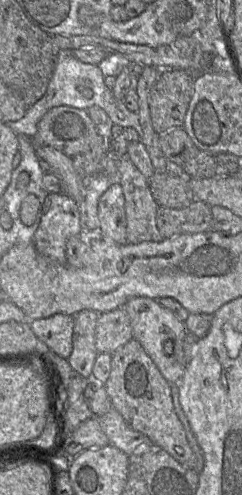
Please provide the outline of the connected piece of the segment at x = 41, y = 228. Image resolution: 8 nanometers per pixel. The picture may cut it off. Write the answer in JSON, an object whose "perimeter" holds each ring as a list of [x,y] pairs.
{"perimeter":[[[48,193],[42,204],[42,216],[33,236],[37,252],[59,264],[67,264],[66,244],[70,237],[83,233],[77,203],[65,193]]]}

